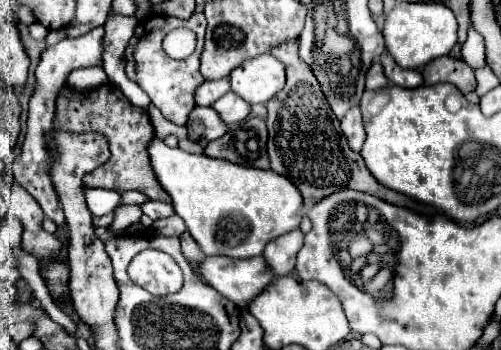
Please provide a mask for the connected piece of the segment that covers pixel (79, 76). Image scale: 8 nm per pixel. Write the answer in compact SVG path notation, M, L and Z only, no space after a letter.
M102 67L76 69L68 75L68 85L72 85L74 89L96 89L96 85L104 85L104 81L108 81L108 77Z

